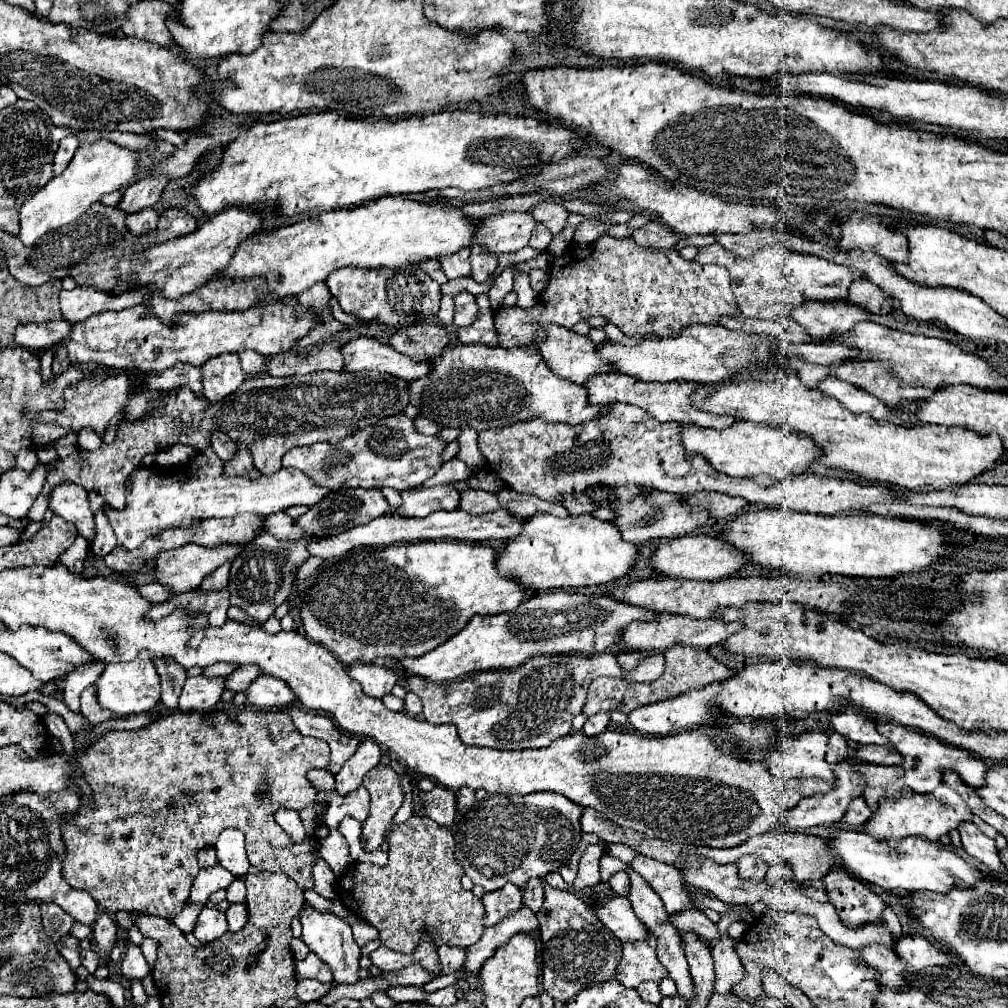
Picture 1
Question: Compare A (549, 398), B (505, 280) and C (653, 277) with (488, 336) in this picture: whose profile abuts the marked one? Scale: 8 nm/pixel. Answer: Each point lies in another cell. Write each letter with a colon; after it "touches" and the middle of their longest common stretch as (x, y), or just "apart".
A: touches (480, 342)
B: touches (490, 303)
C: touches (496, 329)

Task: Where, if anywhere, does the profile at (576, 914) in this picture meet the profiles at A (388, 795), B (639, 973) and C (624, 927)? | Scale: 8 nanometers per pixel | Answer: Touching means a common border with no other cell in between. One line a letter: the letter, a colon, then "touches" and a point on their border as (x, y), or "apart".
A: apart
B: touches (619, 960)
C: touches (604, 924)

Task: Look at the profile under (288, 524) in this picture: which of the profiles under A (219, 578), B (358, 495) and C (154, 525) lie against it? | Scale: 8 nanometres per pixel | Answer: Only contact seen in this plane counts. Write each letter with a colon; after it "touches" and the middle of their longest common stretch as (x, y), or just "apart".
A: apart
B: touches (299, 527)
C: touches (276, 512)

